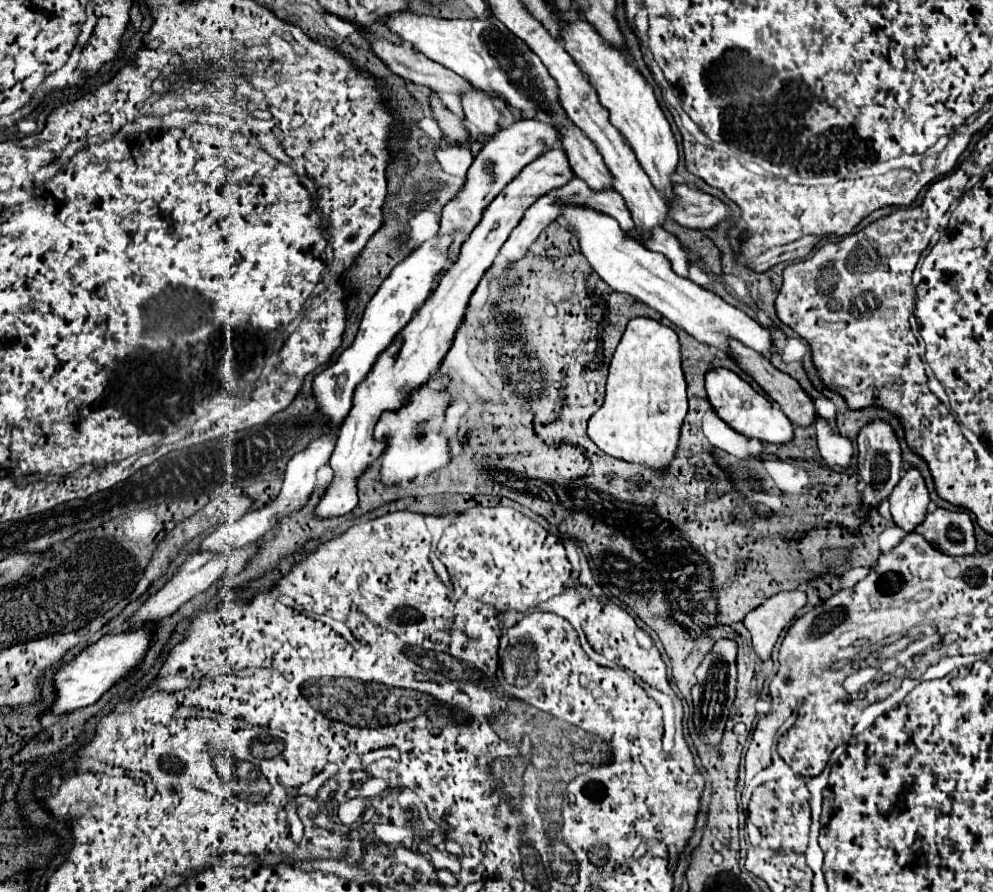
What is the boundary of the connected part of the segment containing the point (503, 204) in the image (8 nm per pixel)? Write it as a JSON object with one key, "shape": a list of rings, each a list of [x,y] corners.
{"shape":[[[555,147],[553,151],[547,151],[545,155],[537,157],[533,163],[523,167],[521,173],[485,209],[483,219],[473,229],[471,237],[463,243],[457,263],[443,275],[433,295],[421,305],[421,309],[413,315],[413,319],[397,333],[393,343],[377,357],[365,381],[357,387],[353,397],[353,409],[349,411],[345,423],[341,425],[339,441],[329,461],[329,465],[335,471],[335,477],[329,483],[327,491],[321,495],[315,507],[315,517],[319,519],[341,517],[347,515],[357,505],[357,481],[371,467],[371,463],[379,459],[385,447],[381,441],[373,439],[373,427],[379,421],[381,413],[399,409],[405,401],[405,395],[423,385],[429,379],[429,375],[439,367],[439,363],[443,361],[443,357],[451,347],[455,329],[465,313],[471,293],[479,285],[485,271],[491,267],[493,259],[497,257],[501,245],[507,241],[513,227],[541,195],[547,195],[549,191],[569,183],[571,179],[573,179],[573,169],[569,165],[569,159],[563,149]]]}

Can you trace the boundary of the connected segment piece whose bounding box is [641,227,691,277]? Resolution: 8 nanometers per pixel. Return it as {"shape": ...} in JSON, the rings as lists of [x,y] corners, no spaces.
{"shape":[[[657,227],[651,235],[651,239],[641,239],[651,251],[659,251],[663,253],[671,265],[673,271],[681,277],[689,277],[689,267],[691,267],[691,257],[687,253],[687,247],[669,231]]]}

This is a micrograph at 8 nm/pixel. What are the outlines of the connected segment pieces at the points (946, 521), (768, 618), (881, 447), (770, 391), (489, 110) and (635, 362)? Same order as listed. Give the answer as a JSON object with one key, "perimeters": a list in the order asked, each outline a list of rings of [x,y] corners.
{"perimeters":[[[[937,507],[933,513],[927,513],[915,531],[947,555],[975,553],[973,523],[965,511],[949,511]]],[[[793,589],[769,597],[765,603],[745,615],[743,623],[753,637],[753,649],[761,661],[771,659],[771,651],[779,639],[779,633],[789,627],[791,619],[805,603],[805,591]]],[[[871,419],[857,435],[857,461],[859,461],[859,471],[861,471],[861,479],[865,481],[865,489],[863,493],[863,503],[865,507],[877,507],[881,499],[885,499],[893,487],[897,485],[897,481],[901,479],[901,445],[899,445],[899,437],[895,433],[895,429],[883,421],[883,419]]],[[[737,341],[731,343],[731,349],[733,349],[733,359],[737,361],[737,365],[739,365],[743,371],[747,371],[747,373],[763,387],[763,391],[765,391],[775,403],[779,403],[781,411],[789,417],[789,421],[791,421],[793,425],[797,425],[797,427],[809,427],[809,425],[813,425],[813,423],[817,421],[817,411],[815,411],[813,399],[809,397],[809,393],[805,393],[805,391],[801,389],[801,385],[799,385],[791,375],[787,375],[787,373],[775,369],[769,359],[765,359],[765,357],[759,355],[757,351],[753,351],[753,349],[749,349],[749,347],[737,343]]],[[[473,89],[471,93],[463,95],[461,101],[469,125],[481,135],[485,135],[485,143],[489,143],[489,139],[493,139],[493,135],[497,135],[499,131],[501,113],[497,101],[479,89]]],[[[633,317],[609,365],[605,403],[589,419],[587,433],[607,455],[665,473],[677,457],[679,435],[687,415],[685,391],[677,333],[651,317]]]]}

